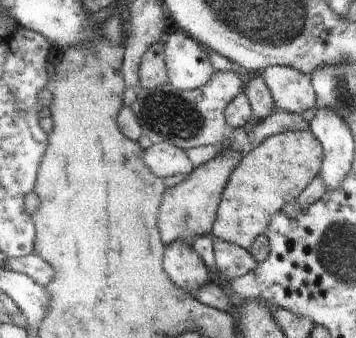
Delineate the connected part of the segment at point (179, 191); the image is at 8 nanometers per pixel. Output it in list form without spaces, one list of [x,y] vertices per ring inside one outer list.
[[[224,149],[214,159],[195,168],[186,180],[165,188],[157,213],[157,228],[164,248],[177,239],[191,242],[196,237],[211,235],[221,195],[242,156],[238,152]]]

